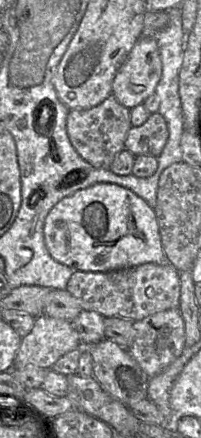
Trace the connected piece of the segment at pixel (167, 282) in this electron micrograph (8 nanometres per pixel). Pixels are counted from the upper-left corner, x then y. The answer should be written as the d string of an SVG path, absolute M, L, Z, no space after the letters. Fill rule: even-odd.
M145 263L108 272L75 271L66 290L79 301L82 310L139 321L161 311L178 309L180 286L180 272L171 263Z

